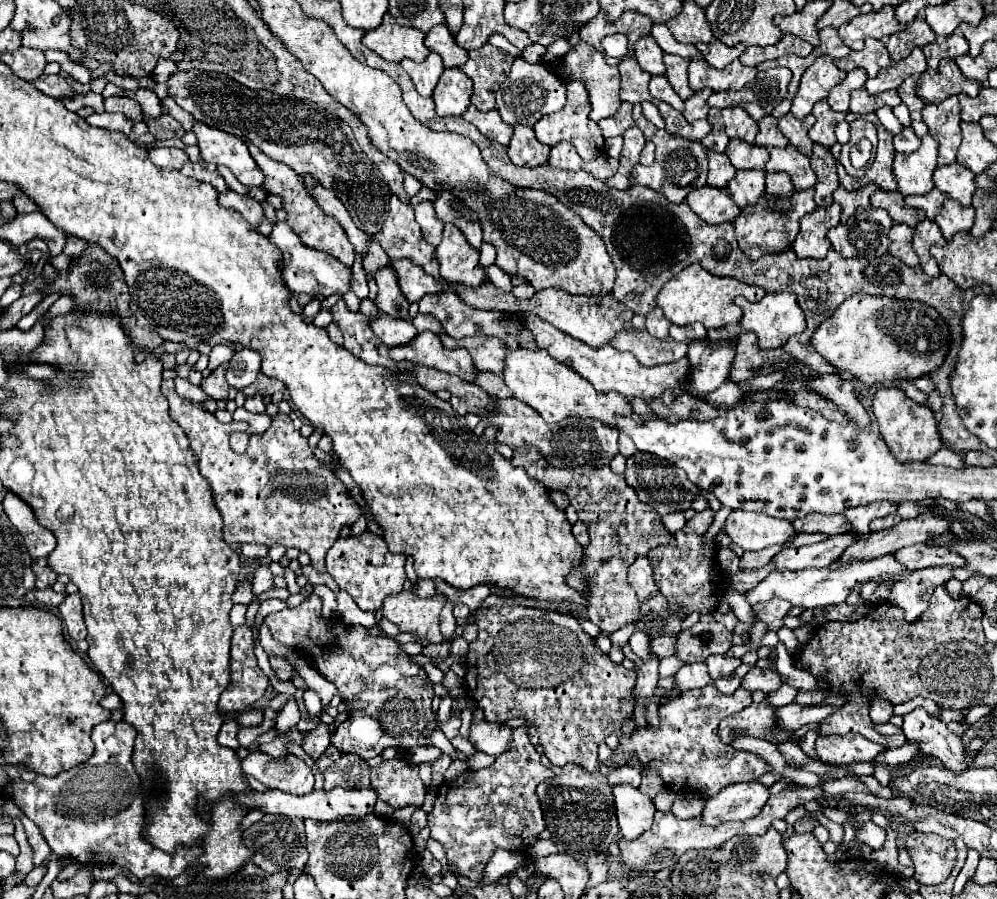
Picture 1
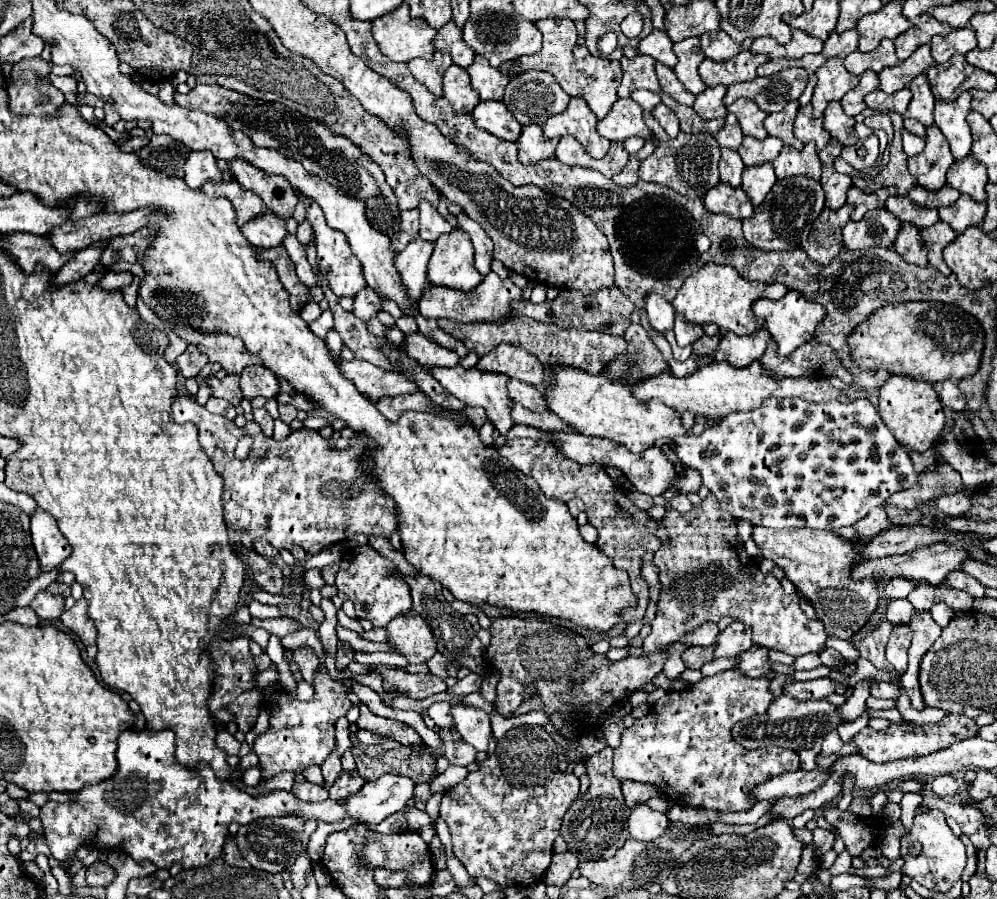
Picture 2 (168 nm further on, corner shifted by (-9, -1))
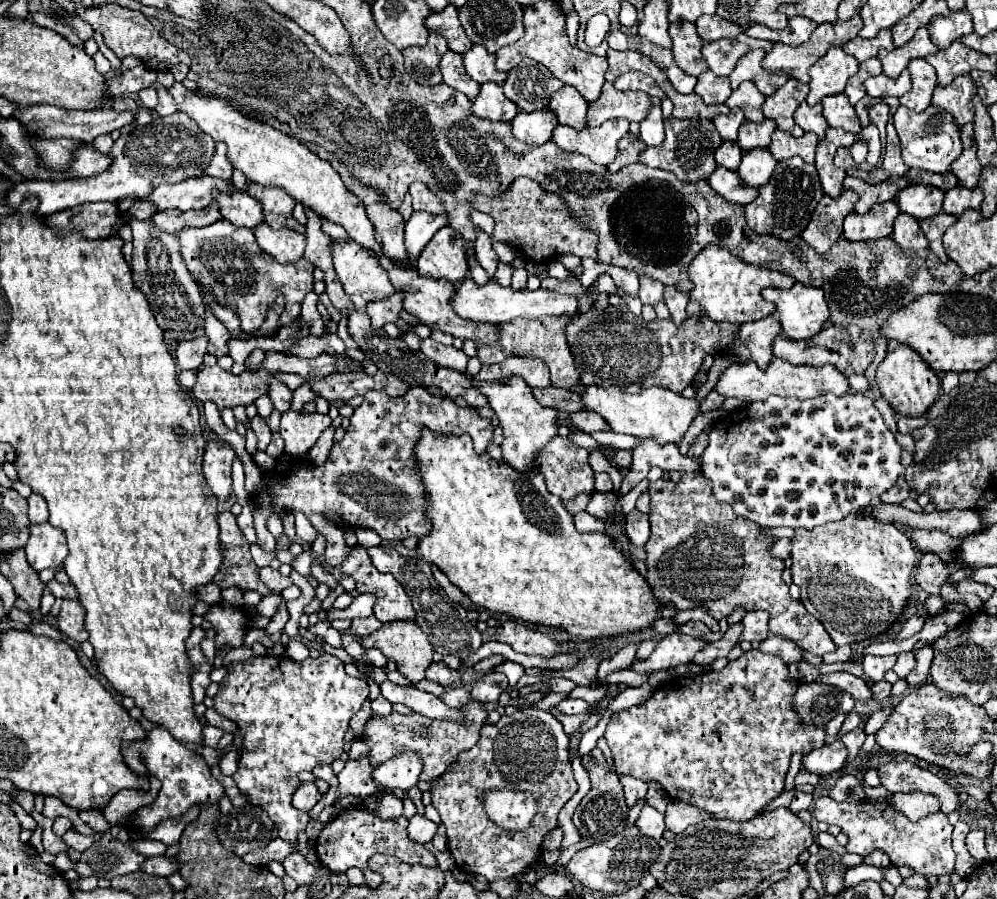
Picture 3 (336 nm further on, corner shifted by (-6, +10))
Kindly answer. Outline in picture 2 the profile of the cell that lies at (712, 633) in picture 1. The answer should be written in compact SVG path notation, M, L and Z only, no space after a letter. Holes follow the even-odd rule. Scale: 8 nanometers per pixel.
M732 622L724 630L720 630L716 644L714 644L714 658L734 658L740 652L748 650L752 646L750 638L750 626Z

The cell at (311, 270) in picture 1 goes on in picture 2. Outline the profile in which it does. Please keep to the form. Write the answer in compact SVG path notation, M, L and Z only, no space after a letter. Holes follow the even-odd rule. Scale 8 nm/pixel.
M366 286L364 290L360 290L356 296L354 296L354 314L358 318L362 318L364 322L370 320L372 316L376 316L376 312L380 310L380 298L376 296L376 292Z

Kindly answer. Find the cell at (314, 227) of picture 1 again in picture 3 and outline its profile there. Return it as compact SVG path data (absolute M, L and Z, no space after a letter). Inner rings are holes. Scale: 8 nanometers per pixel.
M333 241L333 263L347 295L357 293L367 301L379 301L395 293L377 257L355 241Z

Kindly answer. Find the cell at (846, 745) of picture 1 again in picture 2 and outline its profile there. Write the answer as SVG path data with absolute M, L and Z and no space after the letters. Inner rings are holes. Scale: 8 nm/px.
M946 714L944 720L936 726L924 726L924 730L916 730L916 732L910 732L910 730L904 730L896 724L892 724L888 730L884 732L876 732L874 728L866 726L864 730L860 730L856 736L850 738L852 744L858 746L860 754L872 762L890 762L890 760L900 760L900 758L912 758L912 756L924 756L924 754L930 754L932 750L942 750L942 748L948 748L950 744L954 744L956 740L964 740L964 738L972 738L976 736L978 732L978 726L972 718L968 716L962 716L962 714Z

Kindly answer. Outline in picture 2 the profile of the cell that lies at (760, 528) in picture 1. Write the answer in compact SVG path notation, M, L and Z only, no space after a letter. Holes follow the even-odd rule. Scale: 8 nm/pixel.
M752 526L752 540L762 550L764 558L776 562L786 572L788 580L796 584L798 592L812 602L818 620L822 620L828 634L836 634L844 640L850 640L852 634L860 630L876 610L878 580L864 578L860 582L854 582L848 576L852 564L862 560L852 552L850 540L844 540L828 530L816 528L772 530L766 526Z

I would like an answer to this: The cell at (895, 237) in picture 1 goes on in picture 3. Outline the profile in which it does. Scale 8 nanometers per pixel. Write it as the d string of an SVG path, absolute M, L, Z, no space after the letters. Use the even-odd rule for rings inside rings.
M899 213L897 219L895 219L895 225L893 225L893 235L891 235L897 245L905 247L905 249L925 249L927 247L927 241L925 241L925 235L921 233L921 227L919 227L919 221L905 215L905 213Z

